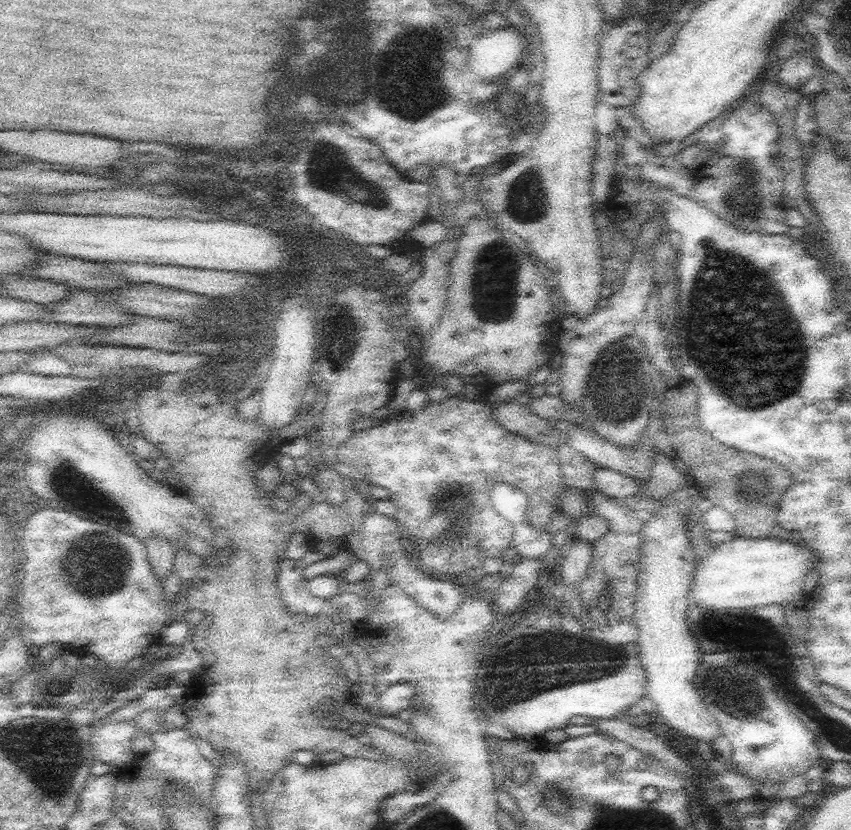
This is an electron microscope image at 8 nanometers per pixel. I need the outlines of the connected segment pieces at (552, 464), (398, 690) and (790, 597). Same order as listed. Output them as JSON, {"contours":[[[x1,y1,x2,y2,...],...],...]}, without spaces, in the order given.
{"contours":[[[447,396,443,404,429,402,425,410,395,412,379,426,353,432,353,436,349,436,347,442,337,448,335,456,337,462,353,466,361,480,387,490,387,500,391,500,395,506,393,520,399,530,399,540,409,536,409,540,417,542,419,560,435,580,475,580,475,576,481,574,481,560,485,560,485,556,501,558,501,554,511,548,515,534,513,524,503,514,499,514,491,502,491,490,495,484,513,484,527,494,525,516,535,530,545,530,551,514,561,508,561,490,569,490,561,474,557,448,549,444,535,444,527,438,511,434,489,414,489,404,455,396]],[[393,684,381,696,377,696,369,706,379,714,397,716,409,708,411,698,415,698,415,684]],[[767,536,761,540,753,538,735,538,731,542,717,544,711,552,703,556,701,562,695,562,693,580,691,580,691,598,689,604,699,604,707,610,749,610,749,608,765,608,769,604,789,604,789,602,803,602,805,590,803,580,807,570,817,568,819,558,809,546,787,542,783,536]]]}

